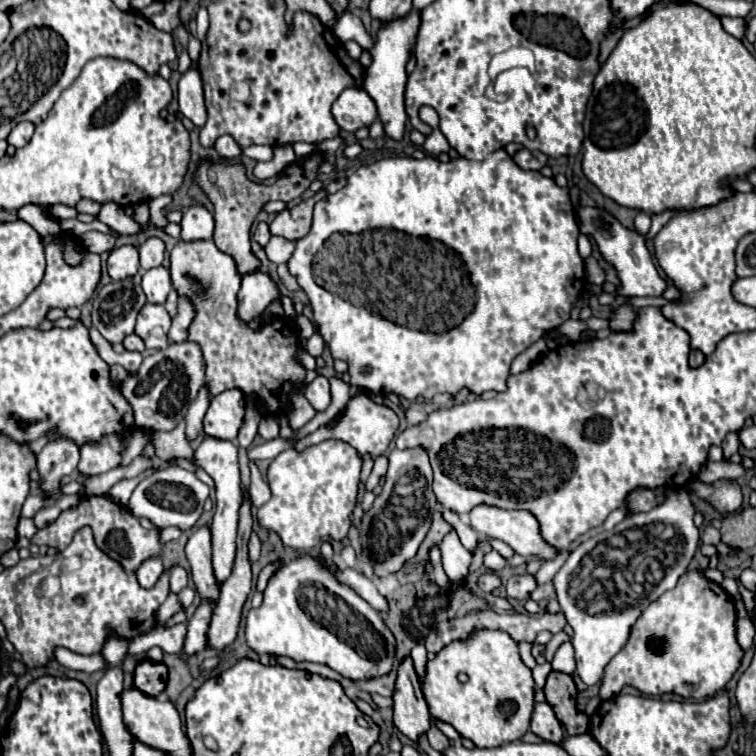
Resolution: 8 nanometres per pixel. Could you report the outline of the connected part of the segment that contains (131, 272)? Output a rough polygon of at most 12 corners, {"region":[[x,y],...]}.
{"region":[[135,246],[113,248],[107,272],[113,280],[139,272]]}

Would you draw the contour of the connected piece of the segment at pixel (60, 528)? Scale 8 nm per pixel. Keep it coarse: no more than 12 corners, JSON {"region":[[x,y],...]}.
{"region":[[83,496],[31,544],[65,550],[91,526],[95,544],[129,572],[161,550],[145,530],[107,496]]}

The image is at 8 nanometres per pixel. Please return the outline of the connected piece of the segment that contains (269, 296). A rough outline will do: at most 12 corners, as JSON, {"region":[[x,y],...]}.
{"region":[[267,272],[243,276],[239,318],[257,318],[279,288]]}

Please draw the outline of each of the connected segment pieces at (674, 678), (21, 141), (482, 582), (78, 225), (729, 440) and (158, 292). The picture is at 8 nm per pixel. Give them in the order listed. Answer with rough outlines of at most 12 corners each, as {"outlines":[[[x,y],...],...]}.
{"outlines":[[[687,572],[639,616],[601,698],[715,696],[739,668],[731,596]],[[21,122],[11,130],[7,142],[21,148],[31,140],[31,122]],[[491,572],[479,576],[479,588],[493,592],[499,586],[499,578]],[[78,219],[59,220],[63,232],[81,236],[85,232],[98,230],[115,234],[107,224],[95,220],[83,223]],[[727,434],[723,440],[723,460],[729,462],[739,450],[737,434]],[[165,266],[143,272],[149,302],[163,304],[171,290]]]}

